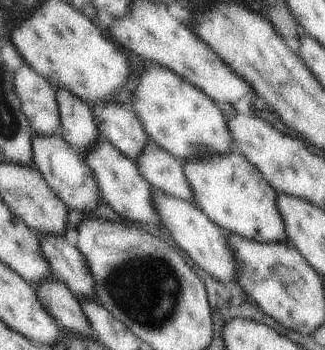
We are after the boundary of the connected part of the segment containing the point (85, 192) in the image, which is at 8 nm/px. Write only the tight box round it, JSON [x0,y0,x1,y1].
[31,133,102,215]

